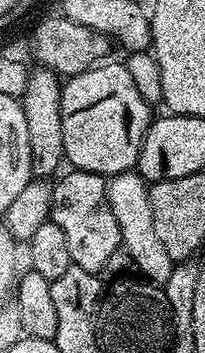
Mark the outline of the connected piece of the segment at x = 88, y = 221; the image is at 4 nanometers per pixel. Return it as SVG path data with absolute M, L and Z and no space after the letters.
M65 172L54 181L51 189L50 219L65 233L72 265L81 270L102 273L109 258L113 258L113 254L121 248L121 226L117 226L117 218L113 218L113 210L109 208L107 180L92 172Z

